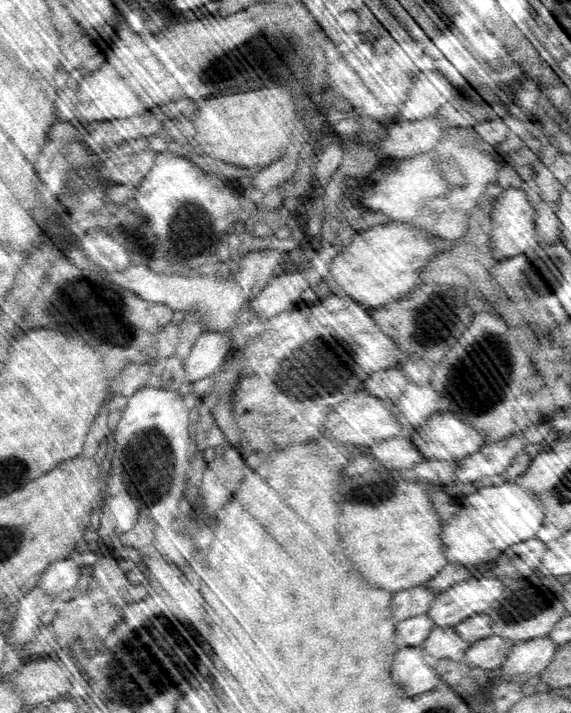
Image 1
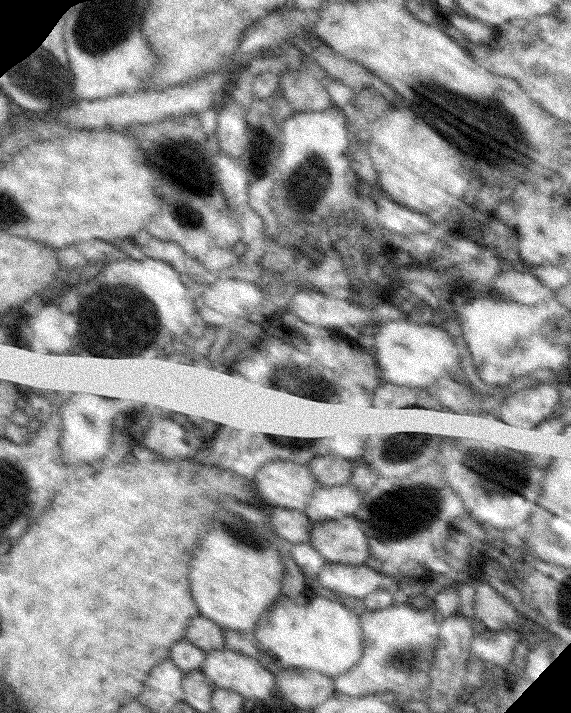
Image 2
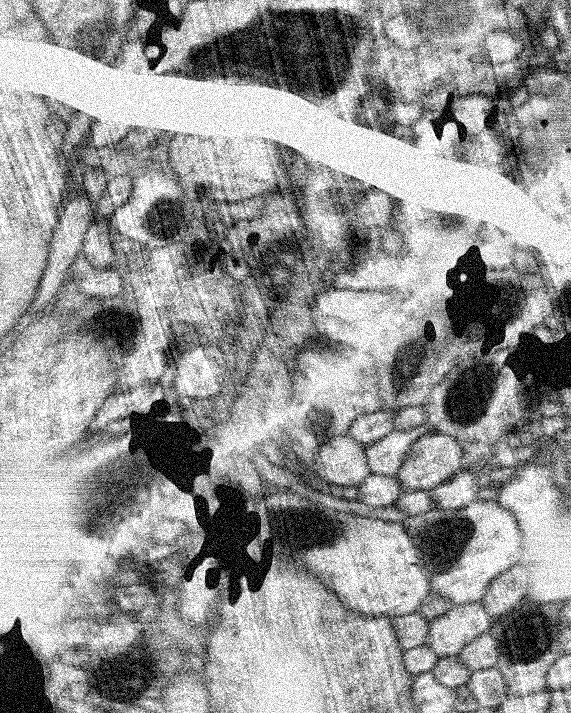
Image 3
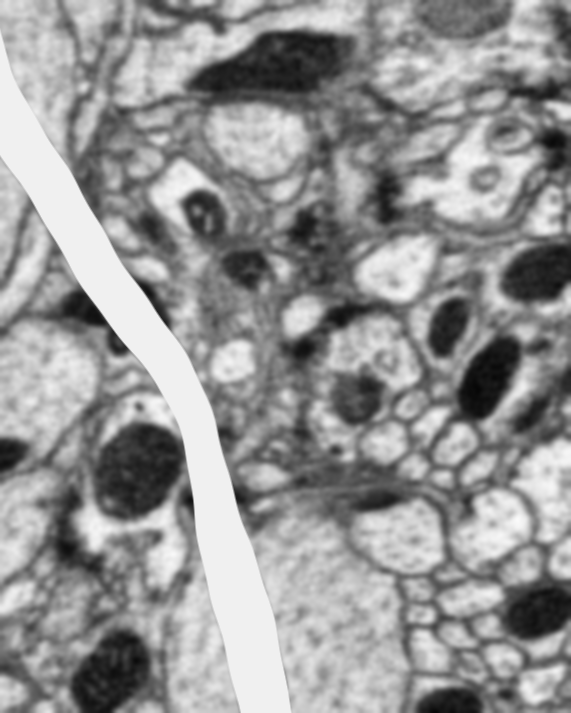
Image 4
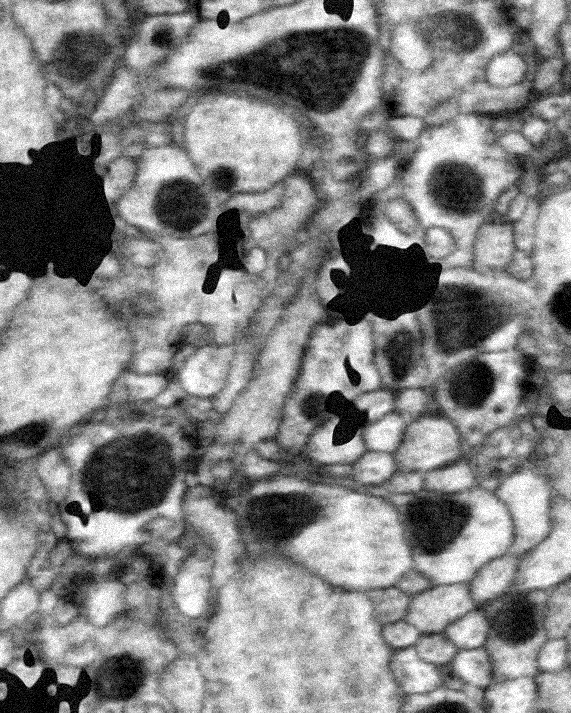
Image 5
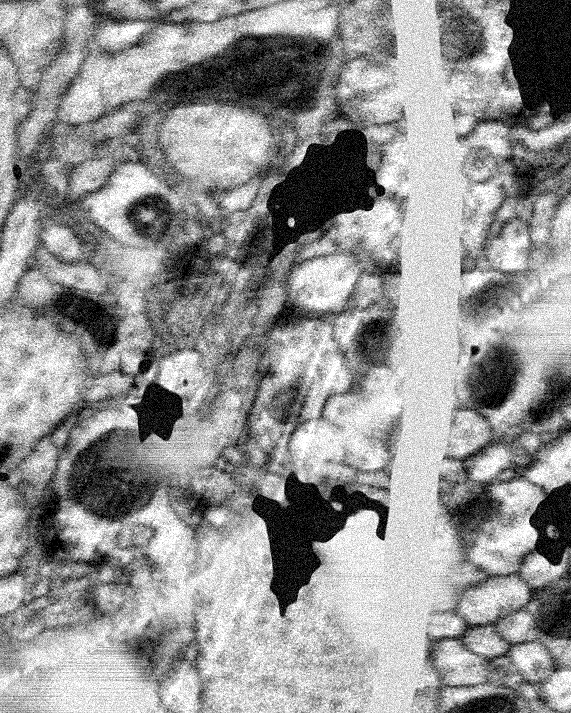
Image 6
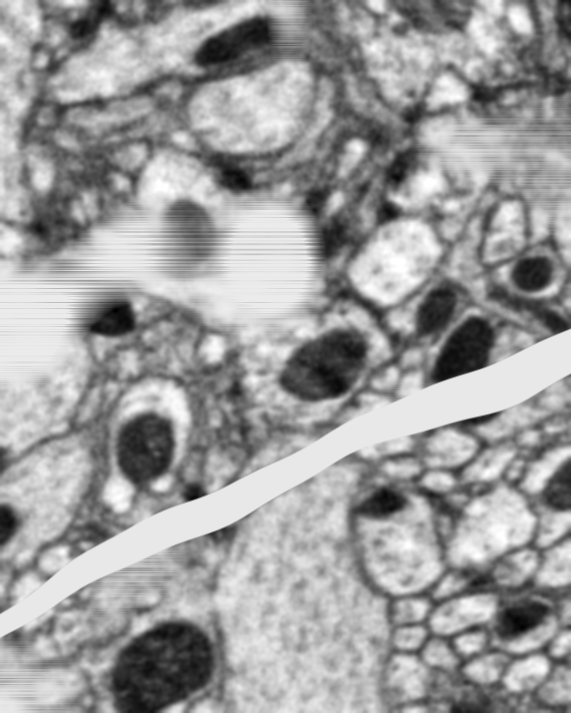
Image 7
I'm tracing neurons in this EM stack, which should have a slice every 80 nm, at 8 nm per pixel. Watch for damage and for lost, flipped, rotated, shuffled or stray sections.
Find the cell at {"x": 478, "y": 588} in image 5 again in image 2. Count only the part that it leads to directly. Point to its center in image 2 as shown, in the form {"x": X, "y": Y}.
{"x": 306, "y": 689}

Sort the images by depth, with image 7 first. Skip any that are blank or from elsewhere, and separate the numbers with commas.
7, 1, 2, 4, 6, 3, 5

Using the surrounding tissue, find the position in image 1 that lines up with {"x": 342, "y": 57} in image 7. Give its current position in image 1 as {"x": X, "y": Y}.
{"x": 317, "y": 79}

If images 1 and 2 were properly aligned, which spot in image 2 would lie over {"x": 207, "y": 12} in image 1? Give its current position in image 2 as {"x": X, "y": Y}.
{"x": 468, "y": 49}

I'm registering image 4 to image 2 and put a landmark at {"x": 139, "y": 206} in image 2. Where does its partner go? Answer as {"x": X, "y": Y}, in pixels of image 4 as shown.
{"x": 80, "y": 366}

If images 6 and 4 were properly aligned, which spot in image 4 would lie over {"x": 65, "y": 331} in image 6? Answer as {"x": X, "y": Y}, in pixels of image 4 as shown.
{"x": 87, "y": 331}

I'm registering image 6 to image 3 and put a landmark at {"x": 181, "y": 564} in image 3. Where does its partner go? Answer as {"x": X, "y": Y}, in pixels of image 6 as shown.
{"x": 152, "y": 565}

